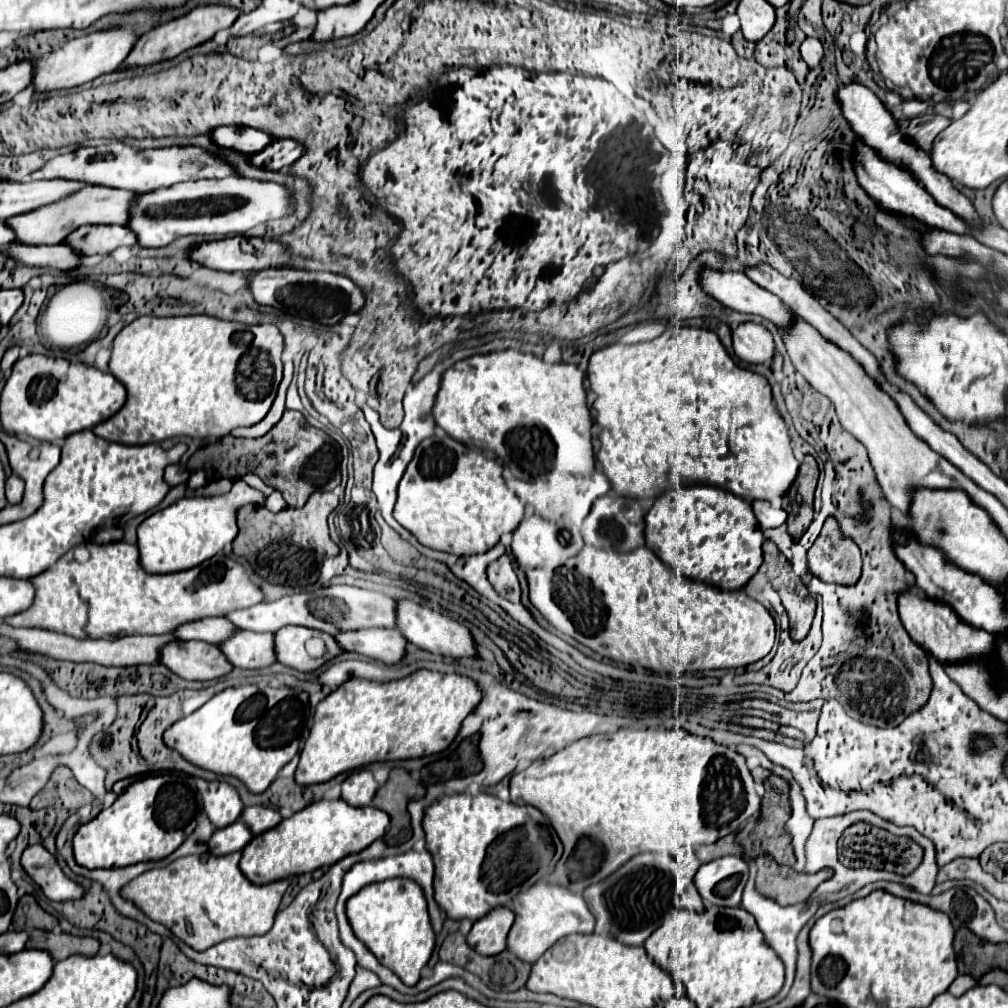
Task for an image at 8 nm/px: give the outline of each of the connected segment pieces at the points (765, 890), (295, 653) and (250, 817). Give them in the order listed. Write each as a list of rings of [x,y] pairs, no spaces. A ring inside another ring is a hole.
[[[765,854],[757,858],[755,890],[781,906],[791,906],[805,902],[815,892],[815,888],[831,876],[831,870],[819,870],[815,874],[795,874],[793,868],[779,866],[771,856]]]
[[[285,626],[275,634],[275,652],[277,652],[277,660],[281,664],[295,668],[299,672],[313,672],[319,666],[323,666],[327,660],[339,656],[343,652],[343,648],[339,648],[337,640],[327,632],[305,628],[305,626]],[[313,636],[319,636],[327,642],[329,654],[325,658],[319,658],[319,660],[309,658],[307,650],[305,650],[305,642]]]
[[[251,806],[241,812],[241,820],[245,820],[245,824],[251,828],[253,836],[257,836],[257,834],[263,834],[263,832],[275,828],[281,822],[281,814],[277,810],[265,808],[265,806]]]

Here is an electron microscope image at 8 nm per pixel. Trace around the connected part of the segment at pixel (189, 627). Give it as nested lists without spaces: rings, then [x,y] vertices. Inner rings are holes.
[[[201,618],[179,626],[173,634],[179,640],[203,640],[221,644],[223,640],[227,640],[227,636],[231,636],[231,632],[237,632],[237,628],[227,618]]]

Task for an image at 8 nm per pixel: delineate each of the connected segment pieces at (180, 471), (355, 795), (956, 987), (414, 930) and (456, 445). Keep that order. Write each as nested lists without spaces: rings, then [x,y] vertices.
[[[171,464],[171,466],[165,468],[163,480],[173,488],[173,486],[179,486],[179,484],[187,484],[189,476],[191,476],[191,474],[189,474],[181,464]]]
[[[357,770],[341,784],[341,800],[351,806],[369,806],[377,788],[379,784],[369,770]]]
[[[959,976],[959,978],[955,978],[955,982],[949,986],[949,992],[953,994],[953,996],[961,996],[961,994],[965,994],[969,988],[973,988],[977,982],[975,982],[975,978],[971,978],[971,976]]]
[[[393,878],[387,882],[369,884],[347,900],[345,914],[353,934],[383,966],[395,972],[407,986],[415,986],[419,982],[419,972],[431,958],[435,934],[429,922],[423,890],[413,880]]]
[[[437,428],[431,438],[417,446],[403,474],[393,516],[423,546],[469,556],[491,550],[501,534],[513,532],[523,518],[523,510],[523,502],[505,486],[497,460],[485,458]]]

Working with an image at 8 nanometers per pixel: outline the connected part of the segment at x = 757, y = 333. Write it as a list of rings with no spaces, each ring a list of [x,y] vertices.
[[[747,322],[733,330],[733,350],[737,358],[749,364],[765,364],[773,360],[775,344],[767,328]]]

